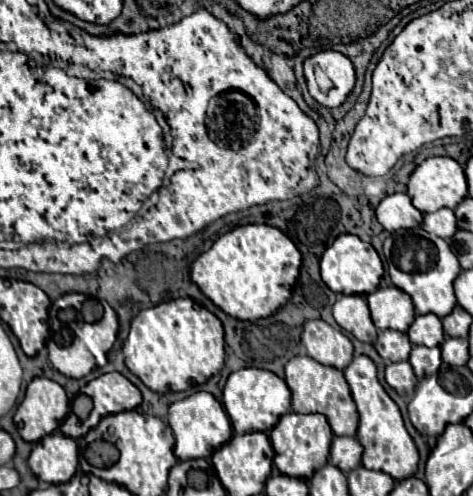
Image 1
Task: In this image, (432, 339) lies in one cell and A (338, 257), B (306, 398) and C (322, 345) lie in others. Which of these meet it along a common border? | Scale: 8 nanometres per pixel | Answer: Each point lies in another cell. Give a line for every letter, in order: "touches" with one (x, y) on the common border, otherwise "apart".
A: apart
B: apart
C: apart

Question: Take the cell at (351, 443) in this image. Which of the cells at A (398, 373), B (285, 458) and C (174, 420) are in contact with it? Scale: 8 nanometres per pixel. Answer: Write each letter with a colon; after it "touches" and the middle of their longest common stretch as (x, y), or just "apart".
A: apart
B: touches (329, 448)
C: apart

